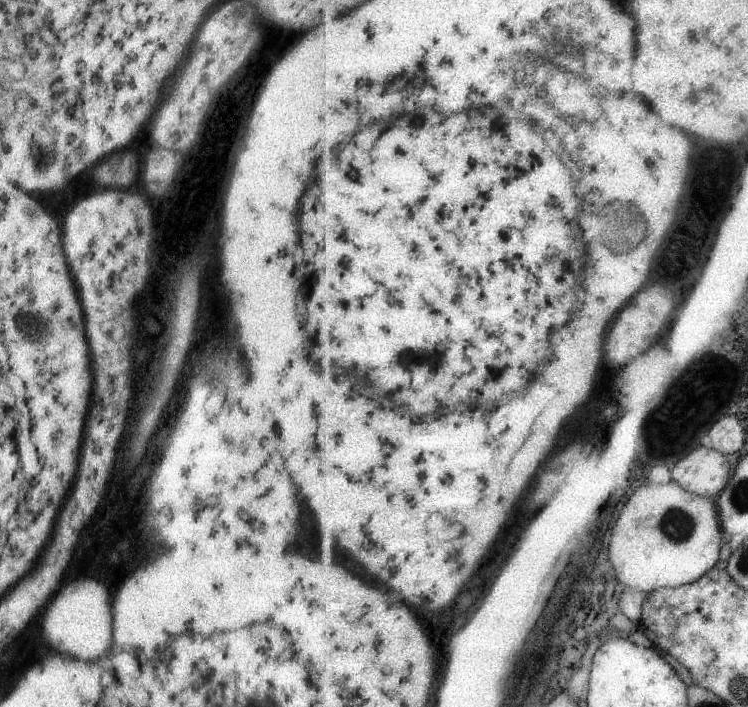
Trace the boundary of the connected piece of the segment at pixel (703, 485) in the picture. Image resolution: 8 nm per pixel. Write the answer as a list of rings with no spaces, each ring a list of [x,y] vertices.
[[[704,446],[684,457],[672,472],[680,486],[708,498],[718,497],[732,480],[728,455]]]

